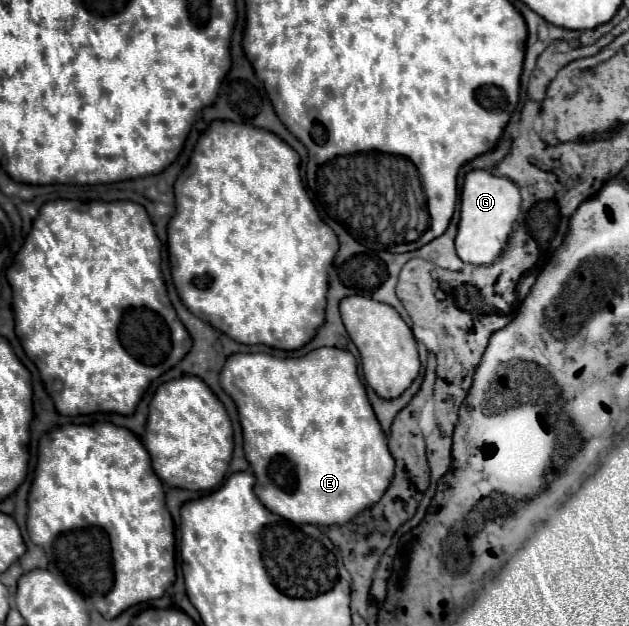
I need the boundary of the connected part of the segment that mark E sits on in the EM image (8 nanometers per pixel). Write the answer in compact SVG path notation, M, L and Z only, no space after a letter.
M319 347L303 357L285 359L267 353L235 353L227 357L219 381L239 405L243 449L257 479L255 495L269 511L293 523L343 525L381 499L393 479L395 461L349 351Z

